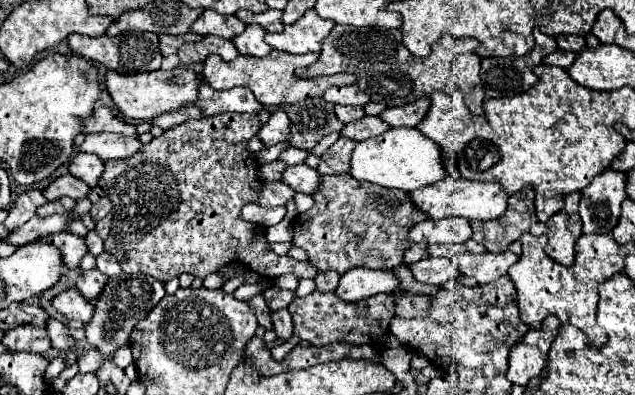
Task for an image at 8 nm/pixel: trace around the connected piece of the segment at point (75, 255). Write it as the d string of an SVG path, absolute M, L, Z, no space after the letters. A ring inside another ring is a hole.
M64 233L64 235L52 235L52 239L40 239L44 243L52 243L62 251L62 259L68 269L80 269L82 257L88 253L88 247L84 243L84 237L78 237L74 233Z

